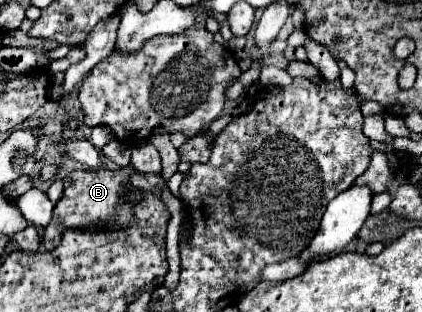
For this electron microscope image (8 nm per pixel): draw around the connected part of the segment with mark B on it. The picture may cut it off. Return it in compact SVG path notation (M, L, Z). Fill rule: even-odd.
M131 166L115 170L115 172L101 168L101 170L95 170L95 172L75 170L71 174L67 174L63 178L63 196L55 204L51 222L43 228L43 246L47 250L53 250L59 244L61 234L65 230L69 230L69 228L95 228L99 224L101 226L109 226L109 228L121 228L121 224L127 224L131 220L133 204L143 194L143 192L137 192L135 188L131 188L129 196L123 200L121 186L123 184L129 186L131 174L135 174L135 170Z

